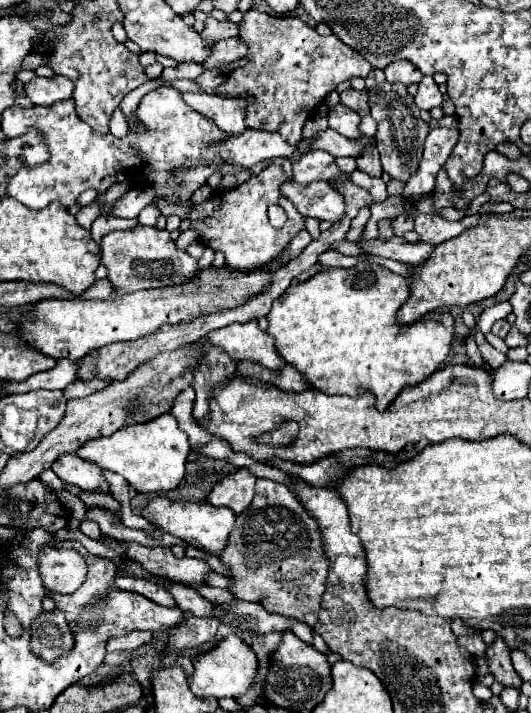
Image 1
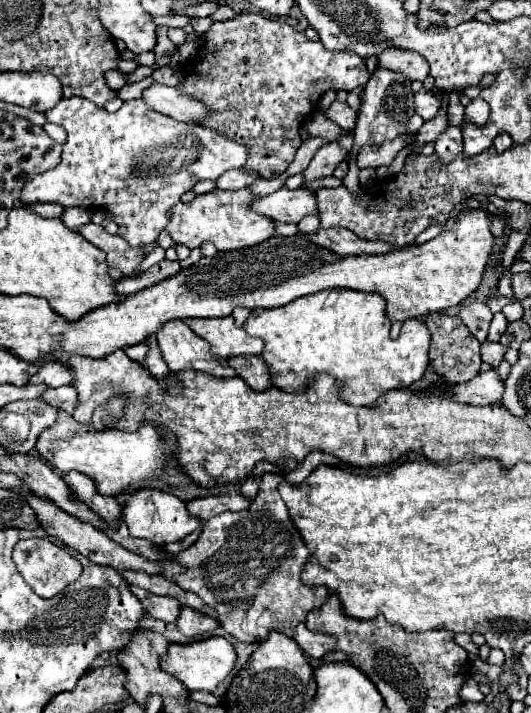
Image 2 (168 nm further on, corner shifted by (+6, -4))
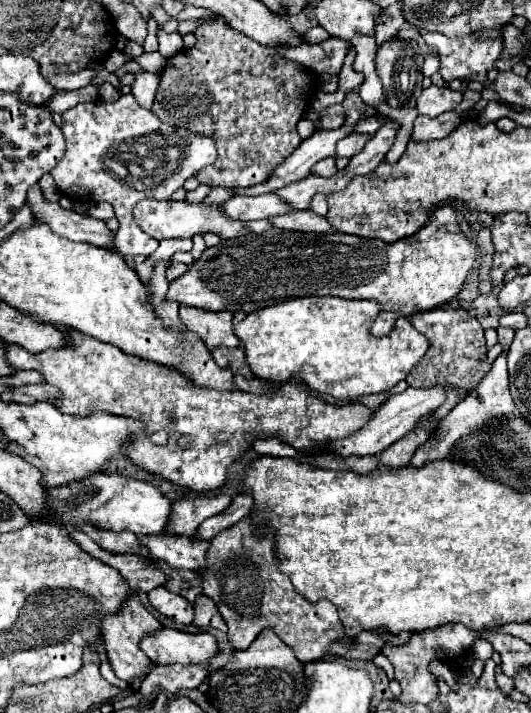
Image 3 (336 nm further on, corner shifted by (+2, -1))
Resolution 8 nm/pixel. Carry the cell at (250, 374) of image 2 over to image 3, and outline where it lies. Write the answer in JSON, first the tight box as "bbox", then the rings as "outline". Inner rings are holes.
{"bbox":[212,348,254,378],"outline":[[[216,348],[216,350],[212,350],[212,356],[220,368],[228,368],[234,374],[254,378],[254,374],[246,362],[244,348]]]}

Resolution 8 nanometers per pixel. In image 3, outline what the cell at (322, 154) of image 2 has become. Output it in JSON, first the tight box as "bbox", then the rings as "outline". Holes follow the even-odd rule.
{"bbox":[334,134,370,158],"outline":[[[350,134],[346,138],[342,138],[336,144],[336,156],[334,158],[352,158],[354,154],[358,154],[364,144],[370,140],[370,136],[360,136],[360,134]]]}

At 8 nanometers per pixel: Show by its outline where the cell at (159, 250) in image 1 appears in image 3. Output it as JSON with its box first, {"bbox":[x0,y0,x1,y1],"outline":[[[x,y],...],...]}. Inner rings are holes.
{"bbox":[28,186,114,248],"outline":[[[38,186],[30,188],[28,202],[38,222],[48,224],[58,236],[64,236],[72,242],[88,242],[100,248],[114,248],[114,234],[108,230],[104,220],[82,216],[78,212],[64,210],[60,204],[46,202]]]}

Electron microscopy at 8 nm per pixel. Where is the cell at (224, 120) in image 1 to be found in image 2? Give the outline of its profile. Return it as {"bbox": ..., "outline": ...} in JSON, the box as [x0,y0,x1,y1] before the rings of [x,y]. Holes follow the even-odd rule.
{"bbox":[142,83,210,123],"outline":[[[160,83],[150,85],[142,93],[142,101],[146,101],[150,109],[162,115],[168,115],[186,123],[198,123],[210,115],[210,111],[200,101],[184,97],[182,91],[178,91],[176,87],[166,87]]]}

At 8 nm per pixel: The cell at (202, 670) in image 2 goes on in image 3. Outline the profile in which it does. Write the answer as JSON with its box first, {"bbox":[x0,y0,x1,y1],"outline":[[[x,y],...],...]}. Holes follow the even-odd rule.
{"bbox":[140,628,218,666],"outline":[[[162,628],[154,636],[146,636],[140,642],[142,652],[156,666],[188,666],[188,664],[210,664],[218,654],[218,642],[212,634],[188,634],[172,628]]]}

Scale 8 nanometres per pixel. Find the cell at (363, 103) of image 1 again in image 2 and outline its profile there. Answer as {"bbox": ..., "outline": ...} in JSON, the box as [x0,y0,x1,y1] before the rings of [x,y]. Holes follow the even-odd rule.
{"bbox":[326,101,356,131],"outline":[[[334,101],[334,103],[328,107],[326,117],[328,117],[330,121],[334,121],[336,125],[340,125],[342,129],[354,131],[354,125],[356,125],[356,113],[354,113],[346,103]]]}

